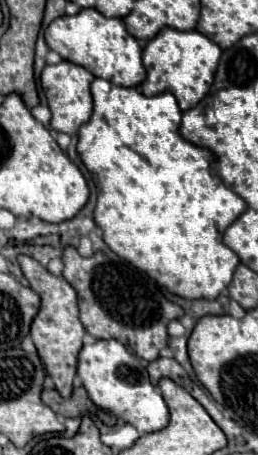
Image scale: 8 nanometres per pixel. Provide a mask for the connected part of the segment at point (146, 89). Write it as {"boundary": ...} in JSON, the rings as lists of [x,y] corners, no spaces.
{"boundary":[[[161,29],[161,33],[155,39],[151,39],[143,49],[143,65],[147,69],[147,77],[141,83],[141,91],[147,97],[169,91],[177,97],[181,111],[187,111],[193,105],[201,103],[205,99],[205,93],[209,93],[219,59],[221,59],[219,45],[209,41],[199,31],[183,33],[177,29]]]}

